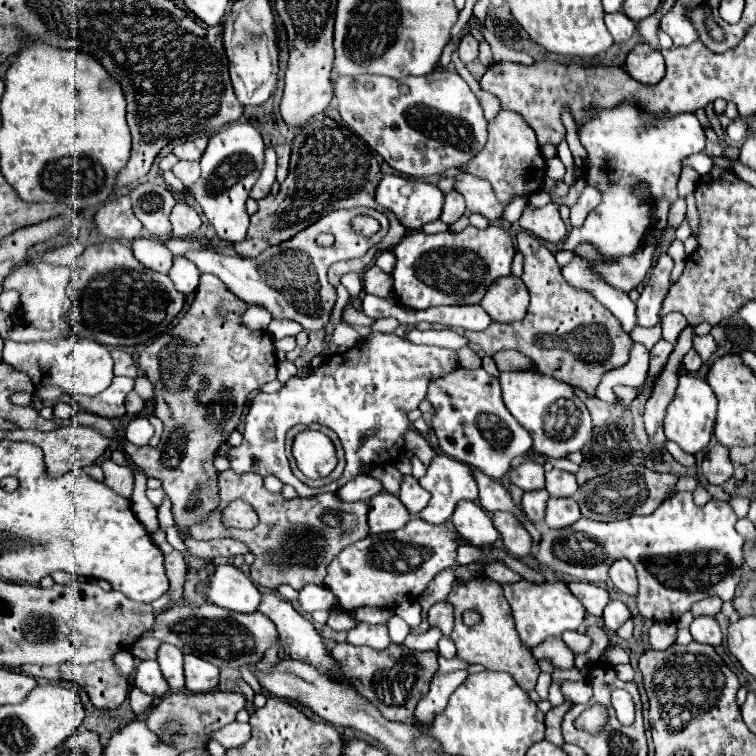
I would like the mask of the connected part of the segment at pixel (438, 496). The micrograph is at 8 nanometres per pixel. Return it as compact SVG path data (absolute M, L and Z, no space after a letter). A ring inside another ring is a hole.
M437 454L431 460L427 474L419 478L419 484L431 494L427 508L419 516L431 524L445 522L461 500L477 500L477 484L471 468L445 454Z

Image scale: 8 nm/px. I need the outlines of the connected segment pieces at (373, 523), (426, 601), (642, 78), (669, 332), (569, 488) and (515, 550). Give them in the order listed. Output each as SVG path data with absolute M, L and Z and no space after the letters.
M379 492L369 500L367 518L371 534L385 534L403 528L409 522L409 512L397 496L389 492Z
M451 568L444 570L437 575L427 587L427 590L418 597L418 602L422 607L421 624L415 628L415 634L427 632L429 624L425 624L427 620L427 612L433 604L445 600L446 596L452 590L453 582L455 581L454 571Z
M637 44L625 60L627 72L643 84L657 84L665 74L665 60L659 50L649 48L649 44Z
M673 312L673 314L667 314L667 316L661 320L661 326L663 326L663 340L675 344L679 332L687 326L687 320L685 320L685 316Z
M551 470L545 474L545 482L547 482L547 492L551 496L557 496L557 498L569 498L577 492L577 480L575 480L575 474L571 472L563 472L563 470Z
M493 512L491 520L493 520L497 532L501 534L505 548L513 556L523 558L531 552L533 540L531 540L529 532L523 528L523 524L517 520L517 516L513 516L511 512Z

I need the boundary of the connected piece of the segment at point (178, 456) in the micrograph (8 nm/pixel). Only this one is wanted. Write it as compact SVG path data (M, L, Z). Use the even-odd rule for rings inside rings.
M201 274L199 288L185 316L169 332L147 344L139 354L139 368L153 384L153 408L157 408L157 418L163 420L165 432L157 448L133 446L127 438L121 438L121 444L123 452L129 456L135 468L141 468L145 476L163 482L163 490L173 504L171 510L177 528L191 528L193 524L201 524L211 516L213 508L217 508L219 472L215 470L213 460L219 454L221 446L227 444L229 434L237 430L245 412L247 396L253 390L259 390L263 384L275 380L277 374L273 338L269 332L253 332L241 324L241 314L245 312L245 308L247 304L239 296L233 296L233 292L229 292L217 276Z

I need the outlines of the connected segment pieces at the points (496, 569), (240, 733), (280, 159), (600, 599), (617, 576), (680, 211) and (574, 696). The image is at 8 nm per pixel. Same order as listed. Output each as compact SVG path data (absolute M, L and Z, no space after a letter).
M493 562L493 564L489 564L487 568L485 568L485 576L489 576L489 580L497 580L497 584L511 584L511 582L519 582L521 580L521 576L519 574L515 574L515 572L511 572L505 564L501 564L501 562Z
M233 722L217 732L213 732L213 736L209 736L209 740L217 740L221 746L225 748L237 748L241 744L245 744L251 736L251 728L249 724L239 724L239 722Z
M283 144L283 146L277 146L275 148L277 152L277 182L281 184L287 176L287 166L289 166L289 154L291 154L291 146L289 144Z
M569 582L571 594L585 606L585 610L593 616L601 616L603 608L609 602L609 594L603 586L595 586L591 582Z
M617 560L609 570L609 578L611 578L613 586L619 588L621 592L625 592L629 596L637 596L637 576L635 576L635 568L629 560Z
M678 197L677 200L670 206L668 212L668 224L677 229L686 216L686 200L682 197Z
M563 680L561 682L561 692L563 692L565 700L569 700L573 704L587 704L591 694L593 694L589 682L585 682L585 680L579 680L579 682Z

